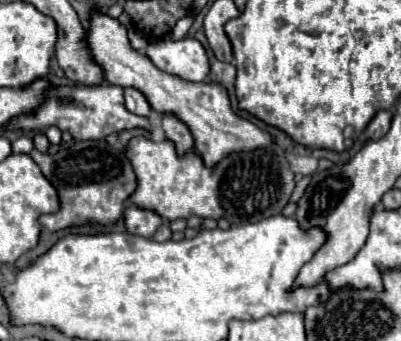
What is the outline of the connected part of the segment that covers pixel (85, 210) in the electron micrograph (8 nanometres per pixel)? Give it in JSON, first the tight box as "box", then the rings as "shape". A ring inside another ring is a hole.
{"box":[30,140,136,232],"shape":[[[106,140],[76,142],[68,150],[60,150],[56,154],[42,154],[34,148],[30,156],[40,166],[46,180],[58,190],[58,212],[40,216],[42,228],[50,232],[88,222],[102,226],[114,224],[122,218],[126,198],[132,194],[132,190],[136,190],[136,174],[132,170],[132,164],[124,156],[124,152],[112,148]]]}

